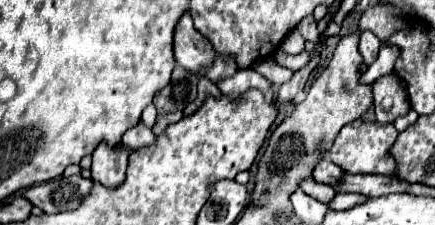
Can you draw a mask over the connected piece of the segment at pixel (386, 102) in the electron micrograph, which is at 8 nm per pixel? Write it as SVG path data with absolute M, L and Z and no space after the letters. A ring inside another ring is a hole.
M386 74L372 84L374 112L380 124L390 124L410 110L406 90L396 74Z

